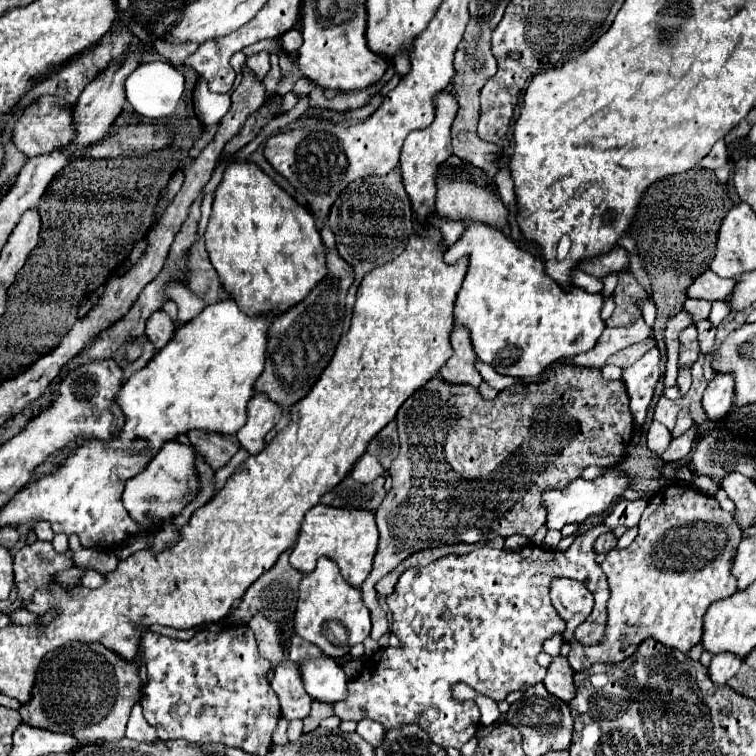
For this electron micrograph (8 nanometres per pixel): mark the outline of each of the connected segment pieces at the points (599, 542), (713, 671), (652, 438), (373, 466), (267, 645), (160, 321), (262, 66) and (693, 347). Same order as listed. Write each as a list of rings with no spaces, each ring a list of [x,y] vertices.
[[[606,533],[606,535],[600,535],[598,539],[596,539],[596,545],[594,545],[594,551],[596,553],[608,553],[610,549],[614,549],[616,547],[616,537],[612,535],[612,533]]]
[[[720,653],[720,655],[712,657],[712,663],[708,667],[708,675],[716,685],[726,685],[726,681],[736,675],[740,665],[742,665],[742,661],[736,655]]]
[[[652,421],[652,425],[648,427],[648,449],[654,453],[654,455],[662,455],[662,451],[666,451],[666,447],[670,445],[670,431],[658,423],[658,421]]]
[[[364,453],[364,455],[358,459],[354,471],[350,473],[350,477],[356,479],[356,481],[360,481],[360,483],[370,483],[370,481],[374,481],[374,479],[380,477],[380,475],[386,475],[386,469],[384,469],[384,467],[378,463],[378,459],[374,459],[374,455],[370,455],[370,453]]]
[[[254,615],[248,625],[250,625],[250,629],[256,635],[258,649],[262,653],[262,657],[268,659],[272,663],[272,667],[276,667],[278,663],[286,661],[284,649],[280,645],[280,637],[278,637],[278,627],[276,627],[274,621],[264,619],[262,615]]]
[[[164,311],[152,313],[152,317],[146,323],[146,335],[156,349],[166,347],[166,343],[174,337],[174,331],[176,331],[176,325]]]
[[[260,51],[260,53],[252,55],[252,57],[248,57],[246,63],[256,73],[258,79],[264,79],[264,75],[270,71],[270,53],[268,51]]]
[[[686,327],[680,333],[680,355],[678,355],[678,363],[682,367],[692,367],[694,361],[698,359],[698,339],[696,339],[696,327]]]

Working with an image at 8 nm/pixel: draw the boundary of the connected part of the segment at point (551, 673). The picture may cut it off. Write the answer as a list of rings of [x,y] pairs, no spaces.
[[[558,655],[552,659],[552,663],[548,665],[546,677],[544,677],[544,685],[548,689],[550,695],[562,699],[564,703],[572,701],[576,695],[576,687],[574,687],[574,679],[572,679],[572,669],[568,665],[568,659]]]

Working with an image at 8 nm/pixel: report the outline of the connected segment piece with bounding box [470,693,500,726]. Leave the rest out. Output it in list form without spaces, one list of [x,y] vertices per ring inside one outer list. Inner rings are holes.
[[[472,693],[470,699],[472,699],[472,701],[478,705],[478,709],[480,709],[481,725],[490,726],[500,717],[500,709],[498,709],[498,705],[496,705],[490,697],[482,697],[482,695]]]

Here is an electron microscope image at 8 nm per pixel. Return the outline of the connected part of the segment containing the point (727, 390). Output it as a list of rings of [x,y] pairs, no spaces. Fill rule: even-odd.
[[[716,375],[702,397],[702,407],[712,423],[720,423],[728,417],[732,411],[732,399],[734,399],[734,379],[730,375]]]

